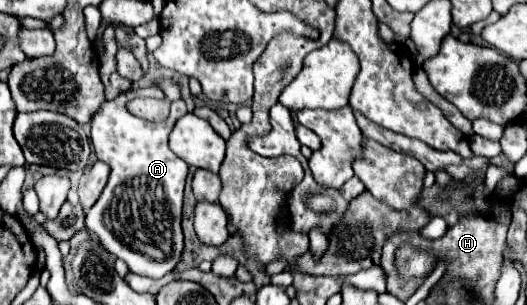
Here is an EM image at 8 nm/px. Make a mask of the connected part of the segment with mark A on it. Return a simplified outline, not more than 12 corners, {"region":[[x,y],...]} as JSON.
{"region":[[118,95],[92,117],[110,179],[86,227],[132,273],[182,259],[188,165],[168,147],[186,115],[134,117]]}

